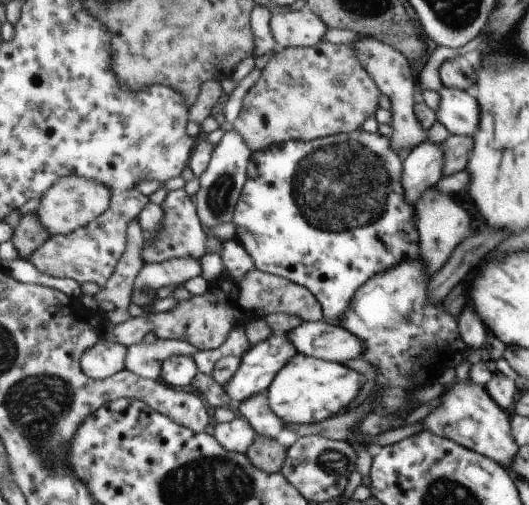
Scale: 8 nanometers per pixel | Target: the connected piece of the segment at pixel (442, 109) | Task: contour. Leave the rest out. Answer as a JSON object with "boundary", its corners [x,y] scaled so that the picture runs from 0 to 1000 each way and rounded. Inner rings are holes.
{"boundary":[[[836,170],[826,180],[832,200],[828,200],[828,216],[824,216],[824,236],[832,246],[839,248],[839,255],[849,259],[849,267],[892,267],[900,255],[900,232],[904,232],[904,204],[888,192],[892,182],[870,180],[868,176],[843,176]]]}

